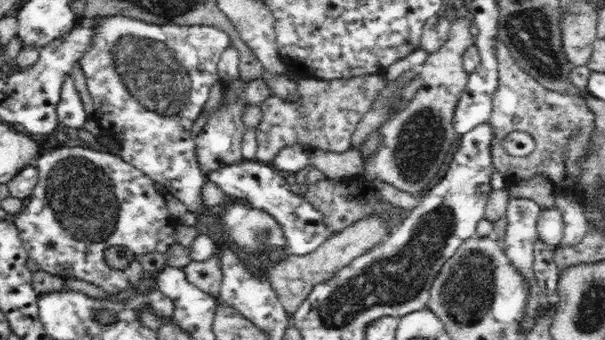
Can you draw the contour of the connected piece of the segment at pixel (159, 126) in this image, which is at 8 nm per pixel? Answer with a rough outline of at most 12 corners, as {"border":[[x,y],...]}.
{"border":[[100,16],[79,61],[116,153],[210,218],[193,124],[232,37]]}

